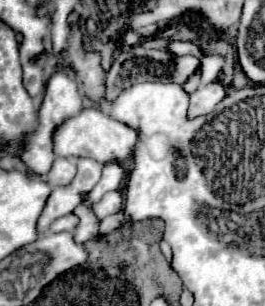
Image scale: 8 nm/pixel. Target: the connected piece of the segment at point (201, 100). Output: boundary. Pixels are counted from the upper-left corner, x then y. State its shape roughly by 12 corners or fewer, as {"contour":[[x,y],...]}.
{"contour":[[220,80],[190,94],[190,118],[212,112],[226,96]]}

